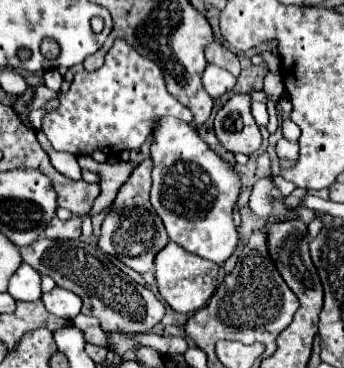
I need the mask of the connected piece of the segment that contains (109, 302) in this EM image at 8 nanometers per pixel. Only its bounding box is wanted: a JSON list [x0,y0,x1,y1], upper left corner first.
[19,237,165,333]

